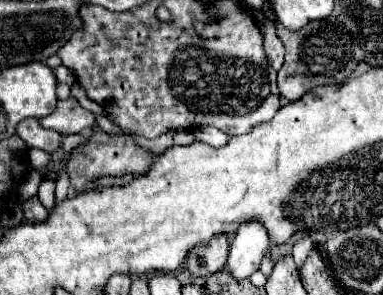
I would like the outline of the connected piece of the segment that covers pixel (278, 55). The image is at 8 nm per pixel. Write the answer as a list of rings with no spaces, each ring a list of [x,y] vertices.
[[[269,19],[263,25],[263,37],[265,37],[265,55],[271,59],[270,66],[278,71],[284,63],[285,47],[283,47],[281,39],[277,37],[275,27]]]

